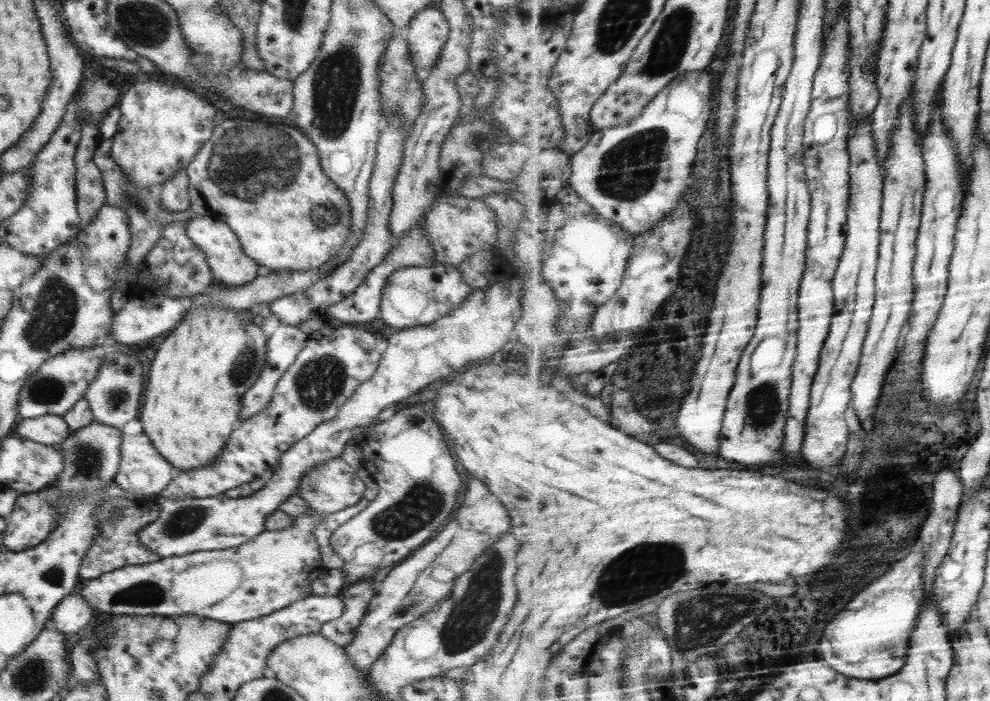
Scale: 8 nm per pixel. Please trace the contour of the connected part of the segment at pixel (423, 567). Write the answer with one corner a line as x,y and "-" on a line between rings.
465,474
465,480
464,500
452,519
426,544
401,561
379,584
354,638
345,646
347,657
356,668
368,670
390,644
395,631
426,616
426,612
430,612
451,593
456,578
472,568
472,563
480,558
480,554
484,554
488,545
500,542
500,537
510,532
511,518
506,507
474,475

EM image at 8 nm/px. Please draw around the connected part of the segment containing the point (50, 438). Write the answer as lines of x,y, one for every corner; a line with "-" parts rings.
51,414
20,419
13,428
13,434
20,438
55,446
58,446
70,432
63,417

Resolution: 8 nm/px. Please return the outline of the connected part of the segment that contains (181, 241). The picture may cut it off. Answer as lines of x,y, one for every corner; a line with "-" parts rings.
180,221
167,224
163,228
160,240
145,256
149,266
149,278
142,280
152,293
169,297
193,297
204,293
215,285
206,255
189,239
185,231
186,222

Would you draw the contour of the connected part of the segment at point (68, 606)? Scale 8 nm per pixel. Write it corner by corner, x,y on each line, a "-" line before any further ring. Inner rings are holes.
77,593
65,596
56,606
49,626
58,632
71,633
82,630
94,618
94,609

